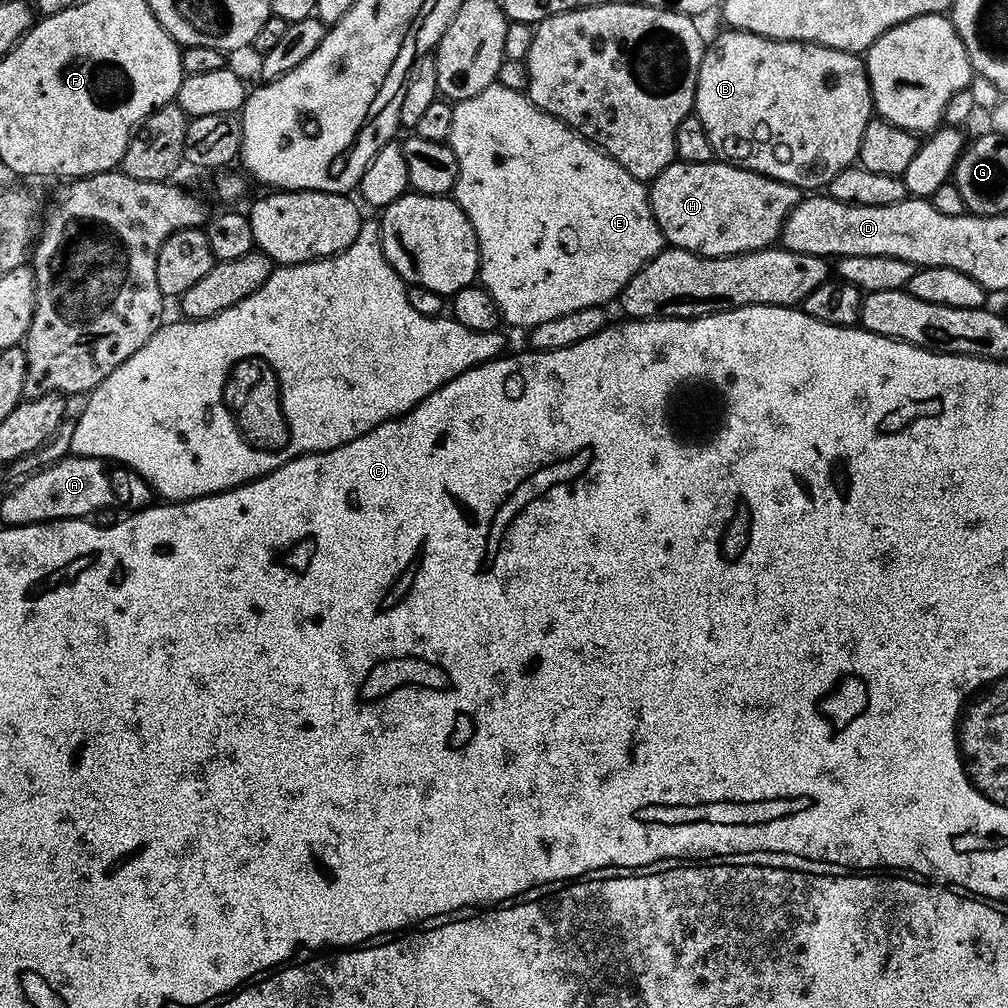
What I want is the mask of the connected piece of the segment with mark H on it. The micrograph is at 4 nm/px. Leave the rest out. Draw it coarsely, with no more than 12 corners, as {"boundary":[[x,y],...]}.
{"boundary":[[727,162],[648,188],[665,241],[699,256],[773,247],[801,198]]}

